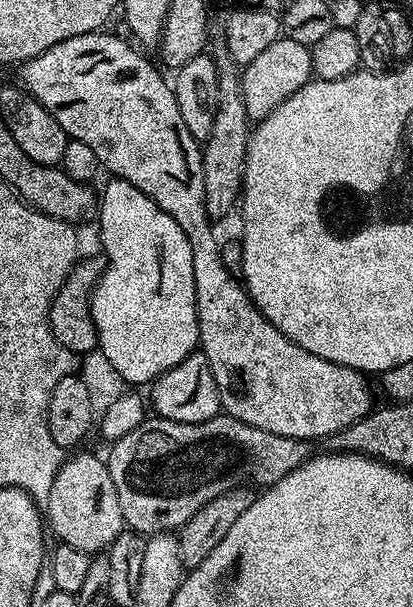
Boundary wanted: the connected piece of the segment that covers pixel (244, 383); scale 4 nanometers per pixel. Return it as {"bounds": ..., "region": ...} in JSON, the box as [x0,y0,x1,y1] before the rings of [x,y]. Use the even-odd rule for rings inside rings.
{"bounds":[22,30,373,442],"region":[[[107,30],[86,32],[77,38],[65,38],[65,42],[57,42],[57,46],[49,46],[49,50],[37,54],[22,65],[22,87],[30,92],[34,100],[41,102],[41,106],[45,106],[47,113],[54,116],[55,121],[61,126],[61,130],[65,130],[70,139],[85,142],[89,146],[89,150],[93,150],[93,154],[97,154],[100,165],[106,171],[107,168],[111,171],[110,175],[112,177],[125,179],[133,186],[140,188],[149,199],[157,202],[157,206],[161,206],[161,210],[165,210],[165,214],[169,214],[169,218],[173,218],[173,222],[177,222],[177,226],[181,226],[181,230],[185,230],[185,234],[189,238],[189,246],[193,250],[193,282],[195,283],[197,322],[199,323],[199,348],[209,362],[209,370],[213,370],[213,378],[217,382],[222,411],[249,426],[257,426],[257,430],[265,430],[269,434],[281,434],[285,438],[316,442],[315,440],[323,440],[326,436],[338,437],[340,432],[343,432],[349,426],[353,426],[353,422],[365,418],[372,412],[373,403],[371,404],[371,388],[367,385],[368,377],[355,368],[346,368],[340,364],[329,362],[325,358],[317,358],[317,354],[313,354],[309,350],[301,350],[301,346],[297,346],[289,338],[285,338],[285,334],[281,334],[281,330],[277,330],[277,326],[273,326],[273,322],[269,322],[265,318],[265,314],[261,314],[261,310],[257,310],[250,294],[243,287],[240,277],[236,273],[234,276],[227,269],[227,264],[223,261],[223,252],[219,249],[218,242],[215,241],[214,230],[211,229],[213,221],[205,210],[205,174],[203,173],[203,154],[200,141],[195,140],[193,134],[189,134],[189,126],[185,126],[185,121],[181,118],[181,110],[177,110],[175,89],[169,83],[168,77],[166,80],[138,52],[140,49],[134,43],[131,44],[126,44],[119,36],[110,36]]]}

